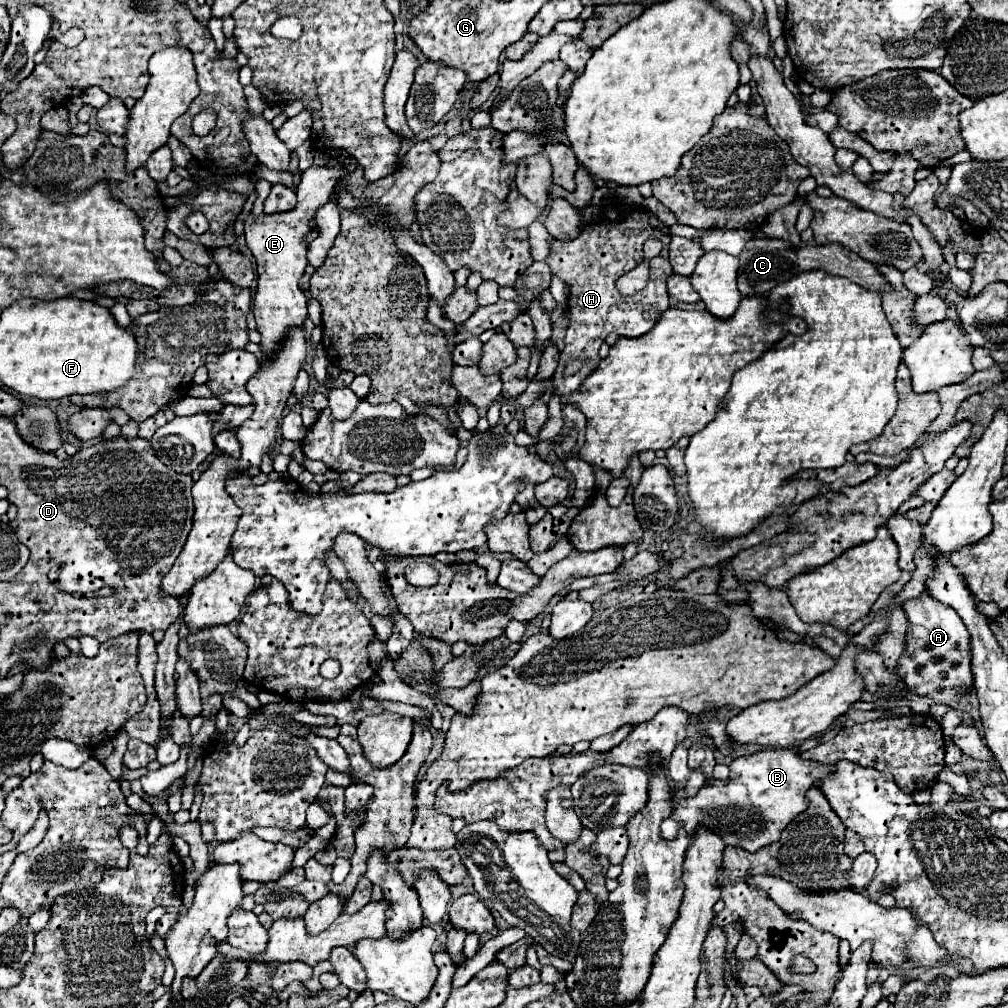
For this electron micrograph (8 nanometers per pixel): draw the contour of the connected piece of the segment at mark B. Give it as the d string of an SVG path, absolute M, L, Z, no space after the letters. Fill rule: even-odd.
M791 748L761 750L751 756L741 756L735 758L729 768L731 776L725 782L709 778L695 796L687 796L683 790L673 794L673 812L661 824L661 836L665 840L673 840L677 836L679 824L683 824L691 838L695 836L697 828L705 826L721 836L727 846L755 852L779 840L783 828L787 828L795 816L807 810L809 800L805 794L813 782L835 772L835 766L803 760Z

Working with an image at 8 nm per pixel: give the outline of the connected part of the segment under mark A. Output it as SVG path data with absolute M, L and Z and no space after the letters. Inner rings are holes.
M927 592L919 600L911 600L905 606L905 614L909 620L905 650L899 656L897 674L911 690L919 696L929 696L937 704L945 706L961 706L965 704L965 696L973 690L973 674L971 674L971 636L965 628L959 614L937 600L933 600Z

